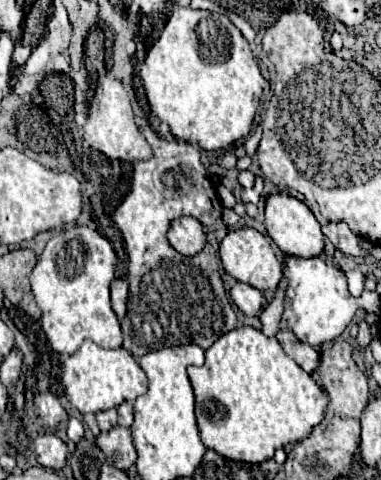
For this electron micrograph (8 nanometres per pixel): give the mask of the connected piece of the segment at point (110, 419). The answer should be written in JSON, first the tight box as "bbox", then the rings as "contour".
{"bbox":[96,409,116,431],"contour":[[[106,409],[106,411],[96,413],[96,421],[98,421],[98,427],[102,431],[112,429],[116,425],[116,409]]]}

